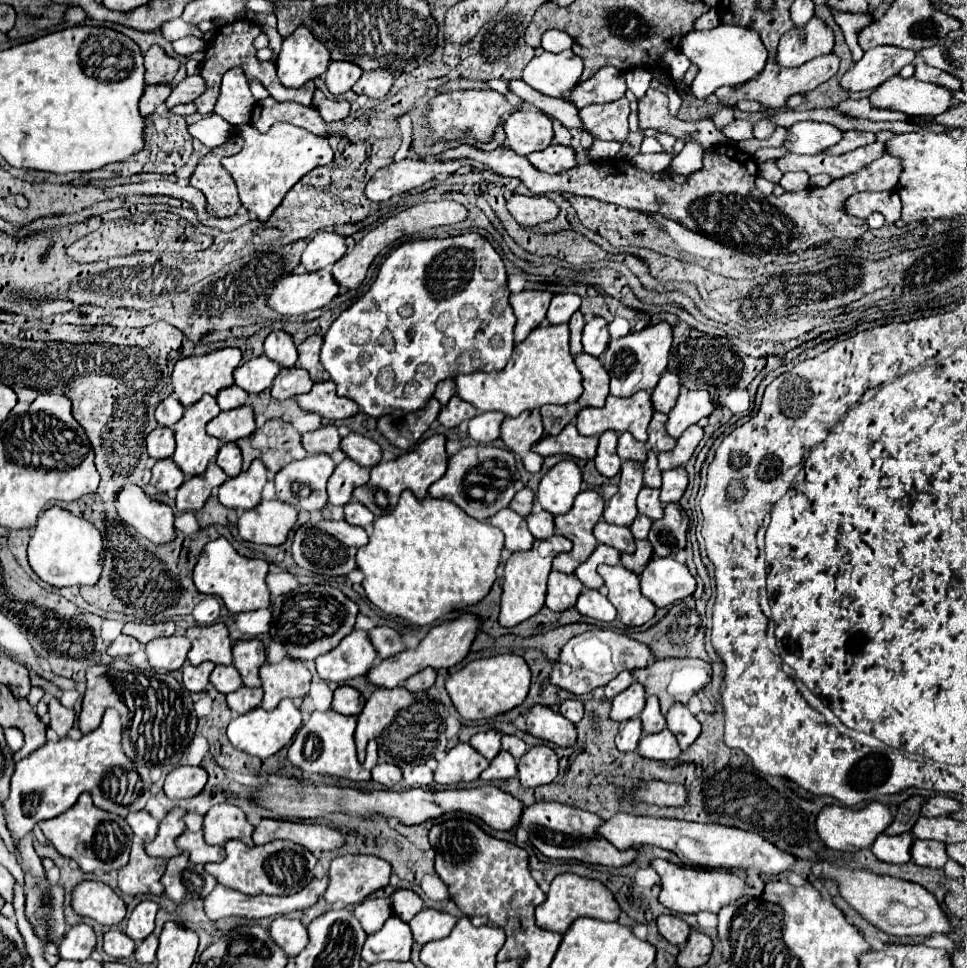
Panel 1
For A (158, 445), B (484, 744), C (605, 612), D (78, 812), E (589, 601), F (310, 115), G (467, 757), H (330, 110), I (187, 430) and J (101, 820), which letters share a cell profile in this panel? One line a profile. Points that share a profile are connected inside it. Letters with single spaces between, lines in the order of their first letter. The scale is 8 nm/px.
A
B
C E
D J
F
G
H
I

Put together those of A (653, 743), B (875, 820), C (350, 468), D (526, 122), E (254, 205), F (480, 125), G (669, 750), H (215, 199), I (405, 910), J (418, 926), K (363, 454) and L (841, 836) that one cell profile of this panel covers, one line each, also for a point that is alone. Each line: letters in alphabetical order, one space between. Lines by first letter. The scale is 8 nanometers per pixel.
A G
B L
C
D
E
F
H
I
J
K

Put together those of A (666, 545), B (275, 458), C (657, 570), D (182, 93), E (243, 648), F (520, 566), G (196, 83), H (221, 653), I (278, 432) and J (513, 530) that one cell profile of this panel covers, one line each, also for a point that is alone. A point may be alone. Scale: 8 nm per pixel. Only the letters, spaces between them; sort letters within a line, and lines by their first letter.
A
B I
C
D G
E
F
H
J

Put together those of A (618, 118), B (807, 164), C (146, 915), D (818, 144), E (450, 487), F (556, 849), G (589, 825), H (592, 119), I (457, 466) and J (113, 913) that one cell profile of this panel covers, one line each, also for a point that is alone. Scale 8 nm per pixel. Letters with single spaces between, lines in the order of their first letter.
A H
B
C
D
E I
F G
J

